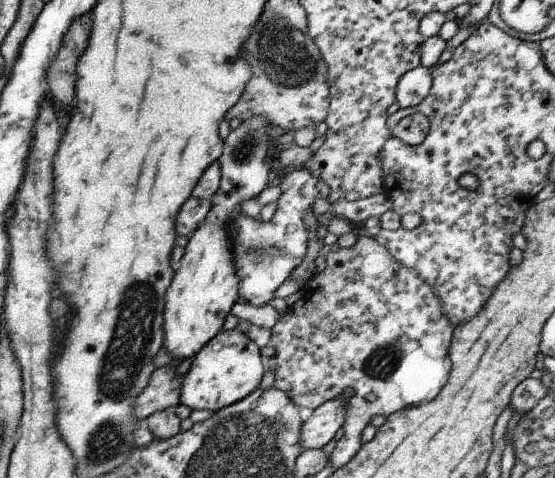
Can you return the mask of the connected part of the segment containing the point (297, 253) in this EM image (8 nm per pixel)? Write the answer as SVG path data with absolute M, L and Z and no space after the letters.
M306 165L293 169L284 181L283 191L277 201L277 209L269 222L263 222L261 219L254 220L243 211L235 221L235 236L231 242L231 254L235 256L235 270L241 280L238 296L245 298L247 304L253 304L253 306L269 304L271 299L276 297L275 290L279 288L279 285L282 285L291 276L291 272L302 263L307 252L307 242L309 242L309 228L305 224L304 215L317 198L329 197L330 188L323 180L313 176Z

